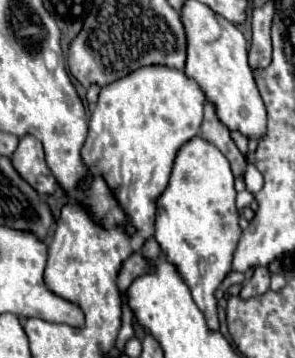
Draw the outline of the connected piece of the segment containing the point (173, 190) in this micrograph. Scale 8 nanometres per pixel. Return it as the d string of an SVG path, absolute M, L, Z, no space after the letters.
M195 137L179 149L169 185L157 199L155 241L167 263L175 265L183 283L189 287L191 297L211 331L219 331L215 293L221 287L225 273L231 269L239 237L241 227L237 221L229 161L211 143Z

